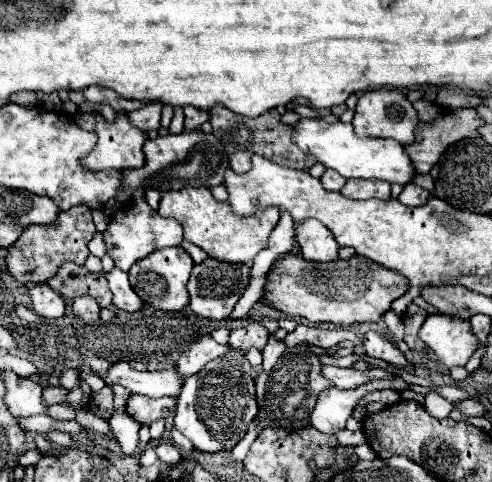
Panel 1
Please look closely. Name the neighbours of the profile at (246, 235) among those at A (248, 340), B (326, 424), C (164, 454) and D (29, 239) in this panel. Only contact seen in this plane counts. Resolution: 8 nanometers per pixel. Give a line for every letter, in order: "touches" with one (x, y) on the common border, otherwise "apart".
A: apart
B: apart
C: apart
D: apart

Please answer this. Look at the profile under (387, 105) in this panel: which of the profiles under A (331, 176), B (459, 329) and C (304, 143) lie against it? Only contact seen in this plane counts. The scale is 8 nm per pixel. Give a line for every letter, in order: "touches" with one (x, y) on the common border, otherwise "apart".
A: apart
B: apart
C: touches (376, 137)

